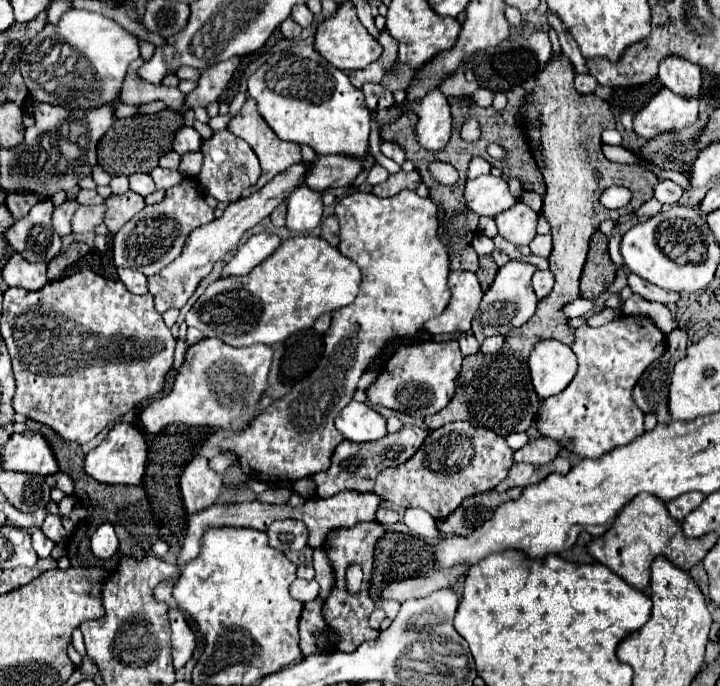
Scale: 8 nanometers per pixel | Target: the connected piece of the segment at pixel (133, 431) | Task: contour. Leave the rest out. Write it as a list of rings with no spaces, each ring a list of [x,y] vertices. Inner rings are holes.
[[[119,422],[111,428],[107,438],[85,456],[85,472],[103,484],[141,484],[147,462],[147,442],[143,434],[127,422]]]

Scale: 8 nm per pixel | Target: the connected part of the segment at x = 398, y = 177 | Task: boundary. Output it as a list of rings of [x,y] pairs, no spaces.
[[[417,170],[413,172],[397,172],[397,174],[391,174],[385,182],[373,186],[373,194],[379,196],[379,198],[389,198],[389,196],[395,196],[399,194],[401,190],[417,190],[417,186],[421,184],[421,176]]]

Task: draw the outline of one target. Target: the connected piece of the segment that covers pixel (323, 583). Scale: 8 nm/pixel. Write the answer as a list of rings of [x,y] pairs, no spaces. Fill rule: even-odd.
[[[317,548],[313,552],[313,568],[315,568],[315,580],[319,582],[321,590],[319,590],[319,596],[321,598],[327,598],[333,584],[335,584],[335,572],[333,572],[333,566],[325,554],[323,548]]]

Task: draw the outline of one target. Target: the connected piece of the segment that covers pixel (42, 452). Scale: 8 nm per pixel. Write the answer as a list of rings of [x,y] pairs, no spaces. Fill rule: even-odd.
[[[25,430],[23,434],[13,434],[11,440],[1,448],[3,468],[27,474],[53,474],[59,470],[55,454],[43,434]]]

